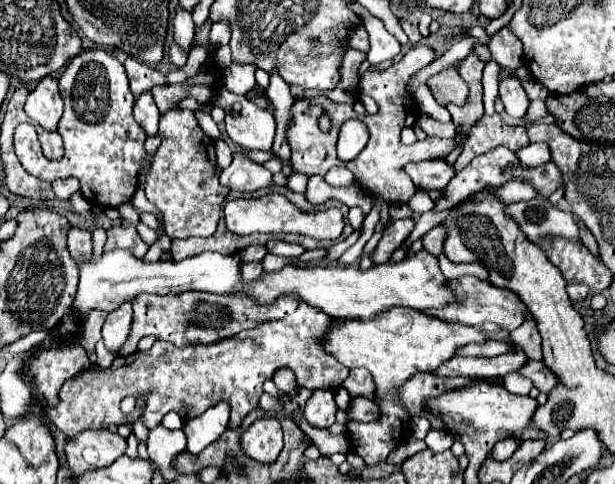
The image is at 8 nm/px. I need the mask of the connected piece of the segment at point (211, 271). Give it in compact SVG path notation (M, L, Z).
M107 251L99 259L79 259L79 289L73 303L73 311L85 319L87 311L97 309L111 313L123 303L133 301L141 293L153 295L179 295L183 291L207 291L229 295L233 285L241 281L239 255L221 255L221 253L201 253L183 261L157 261L145 263L137 259L131 251Z

